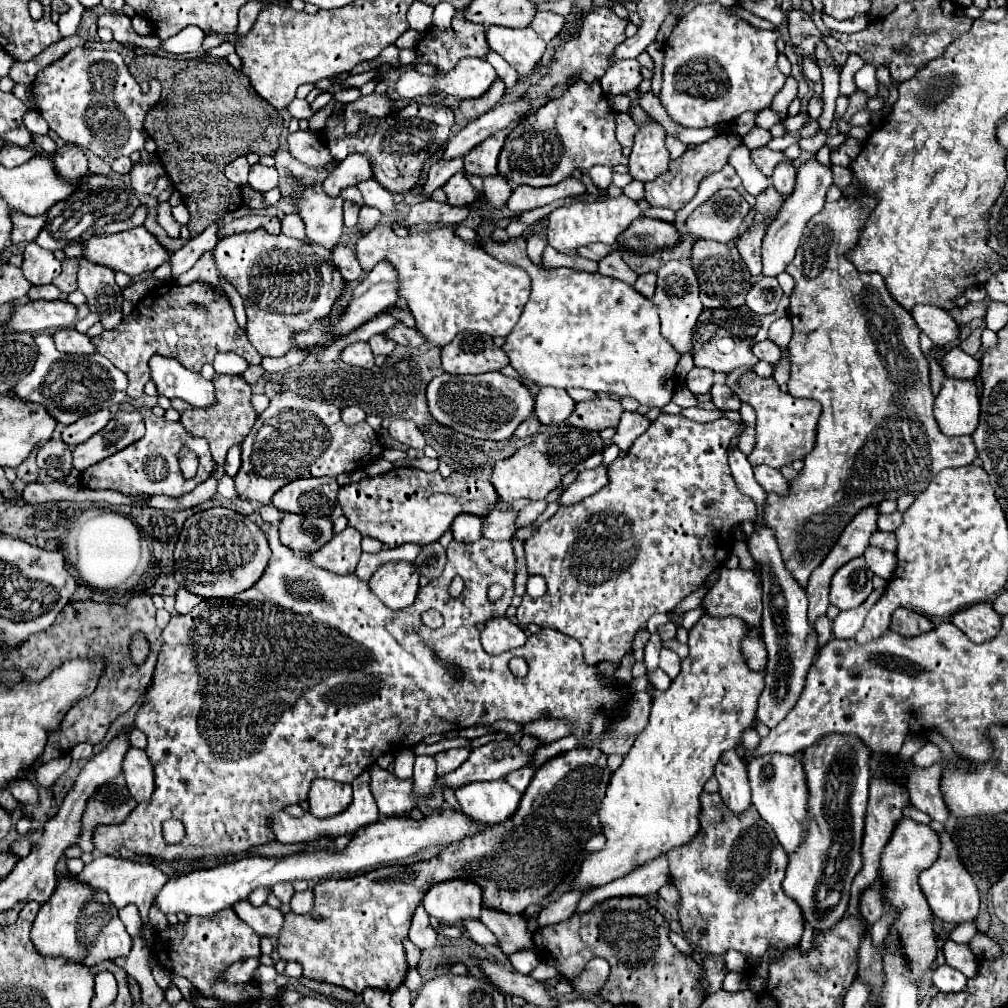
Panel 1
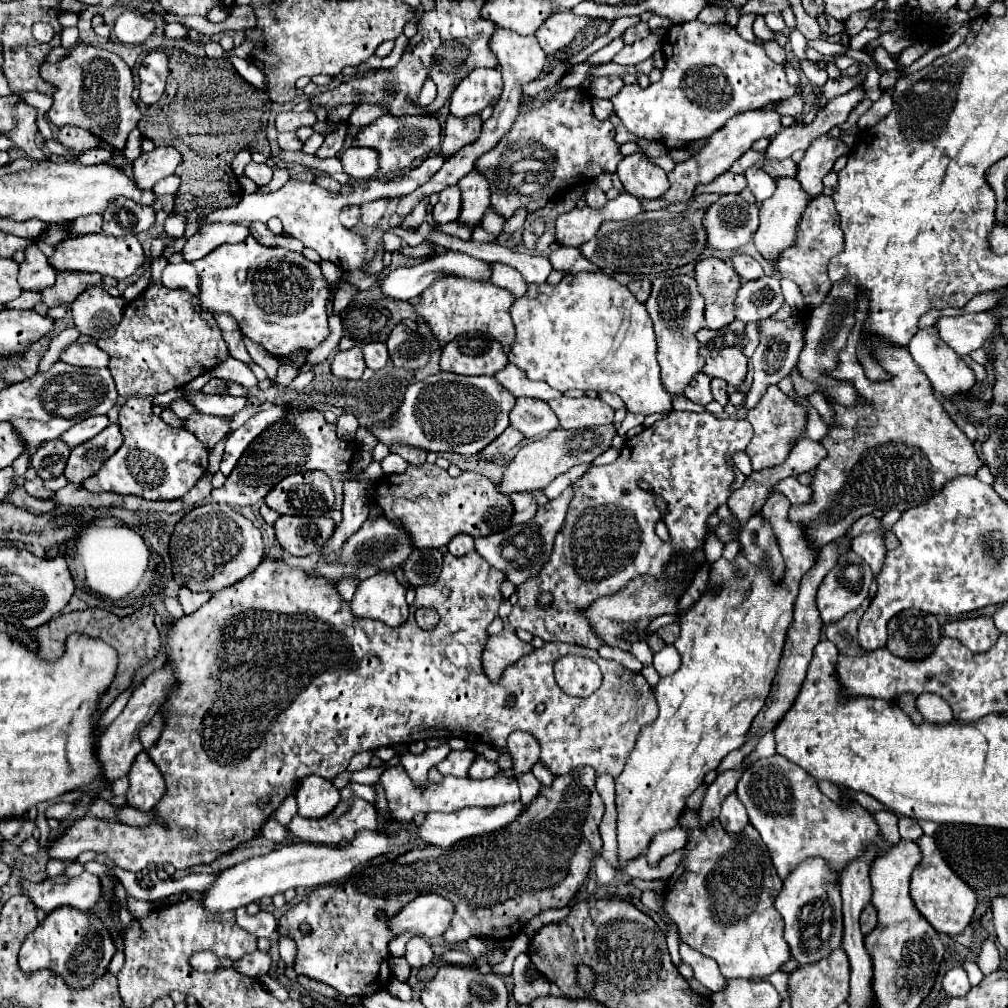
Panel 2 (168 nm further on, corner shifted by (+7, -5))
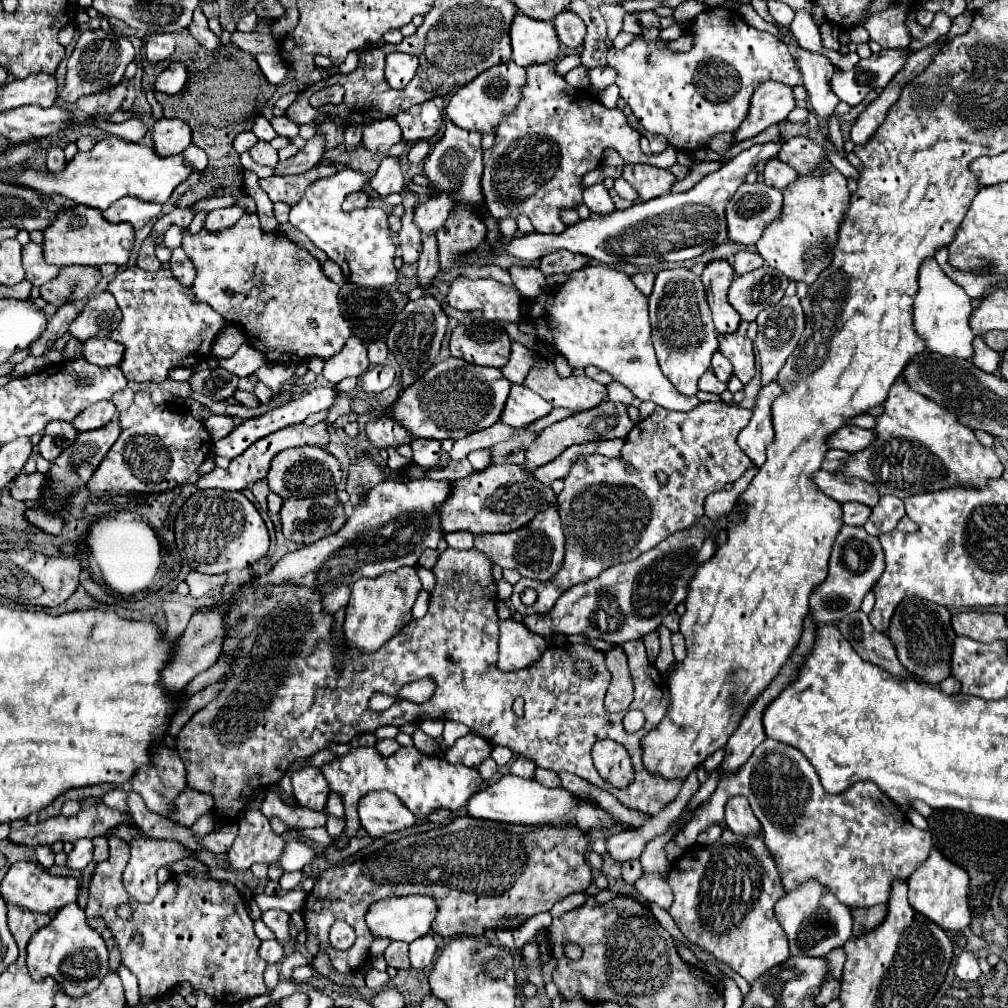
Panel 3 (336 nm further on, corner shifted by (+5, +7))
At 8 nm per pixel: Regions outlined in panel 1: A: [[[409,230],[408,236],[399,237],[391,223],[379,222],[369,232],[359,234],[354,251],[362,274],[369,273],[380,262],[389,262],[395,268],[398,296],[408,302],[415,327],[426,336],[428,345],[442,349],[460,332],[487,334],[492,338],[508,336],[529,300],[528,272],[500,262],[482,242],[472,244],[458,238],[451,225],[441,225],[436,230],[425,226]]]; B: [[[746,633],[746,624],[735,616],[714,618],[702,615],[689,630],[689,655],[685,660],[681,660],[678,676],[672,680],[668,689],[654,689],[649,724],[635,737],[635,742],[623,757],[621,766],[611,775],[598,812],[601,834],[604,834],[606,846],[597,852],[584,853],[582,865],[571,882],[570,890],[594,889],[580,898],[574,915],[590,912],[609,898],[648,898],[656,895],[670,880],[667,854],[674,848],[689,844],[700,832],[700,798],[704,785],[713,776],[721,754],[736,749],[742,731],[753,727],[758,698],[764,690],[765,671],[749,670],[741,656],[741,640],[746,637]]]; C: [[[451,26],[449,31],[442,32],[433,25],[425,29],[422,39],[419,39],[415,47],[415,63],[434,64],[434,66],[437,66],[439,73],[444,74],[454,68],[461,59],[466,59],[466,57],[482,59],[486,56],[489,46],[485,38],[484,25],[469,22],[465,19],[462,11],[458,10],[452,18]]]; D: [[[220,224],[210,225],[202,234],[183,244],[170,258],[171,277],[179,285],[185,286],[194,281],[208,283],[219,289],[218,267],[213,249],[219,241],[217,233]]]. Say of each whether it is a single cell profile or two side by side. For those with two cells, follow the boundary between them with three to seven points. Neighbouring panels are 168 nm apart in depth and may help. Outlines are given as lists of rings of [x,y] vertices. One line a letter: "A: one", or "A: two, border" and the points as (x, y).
A: one
B: two, border (666, 855), (659, 855), (635, 867), (622, 877), (594, 888)
C: one
D: two, border (212, 251), (207, 250), (188, 269), (173, 279)

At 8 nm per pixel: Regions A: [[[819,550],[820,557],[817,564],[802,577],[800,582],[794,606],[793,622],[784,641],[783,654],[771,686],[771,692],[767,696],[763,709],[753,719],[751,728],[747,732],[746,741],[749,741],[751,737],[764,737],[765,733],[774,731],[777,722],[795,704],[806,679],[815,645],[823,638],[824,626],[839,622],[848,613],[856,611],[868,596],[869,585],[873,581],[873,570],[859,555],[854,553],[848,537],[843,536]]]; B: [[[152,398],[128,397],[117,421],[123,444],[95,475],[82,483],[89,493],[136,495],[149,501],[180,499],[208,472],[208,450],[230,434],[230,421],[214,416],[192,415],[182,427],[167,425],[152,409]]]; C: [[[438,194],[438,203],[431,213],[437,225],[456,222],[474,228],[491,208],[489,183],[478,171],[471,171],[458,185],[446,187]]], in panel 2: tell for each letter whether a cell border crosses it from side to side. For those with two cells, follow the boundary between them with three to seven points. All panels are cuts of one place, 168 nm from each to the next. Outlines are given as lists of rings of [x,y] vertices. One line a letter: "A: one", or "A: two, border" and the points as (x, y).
A: two, border (850, 548), (824, 575), (816, 589), (814, 603), (823, 626)
B: two, border (183, 426), (196, 438), (207, 450)
C: two, border (458, 185), (460, 208), (455, 219), (456, 221)

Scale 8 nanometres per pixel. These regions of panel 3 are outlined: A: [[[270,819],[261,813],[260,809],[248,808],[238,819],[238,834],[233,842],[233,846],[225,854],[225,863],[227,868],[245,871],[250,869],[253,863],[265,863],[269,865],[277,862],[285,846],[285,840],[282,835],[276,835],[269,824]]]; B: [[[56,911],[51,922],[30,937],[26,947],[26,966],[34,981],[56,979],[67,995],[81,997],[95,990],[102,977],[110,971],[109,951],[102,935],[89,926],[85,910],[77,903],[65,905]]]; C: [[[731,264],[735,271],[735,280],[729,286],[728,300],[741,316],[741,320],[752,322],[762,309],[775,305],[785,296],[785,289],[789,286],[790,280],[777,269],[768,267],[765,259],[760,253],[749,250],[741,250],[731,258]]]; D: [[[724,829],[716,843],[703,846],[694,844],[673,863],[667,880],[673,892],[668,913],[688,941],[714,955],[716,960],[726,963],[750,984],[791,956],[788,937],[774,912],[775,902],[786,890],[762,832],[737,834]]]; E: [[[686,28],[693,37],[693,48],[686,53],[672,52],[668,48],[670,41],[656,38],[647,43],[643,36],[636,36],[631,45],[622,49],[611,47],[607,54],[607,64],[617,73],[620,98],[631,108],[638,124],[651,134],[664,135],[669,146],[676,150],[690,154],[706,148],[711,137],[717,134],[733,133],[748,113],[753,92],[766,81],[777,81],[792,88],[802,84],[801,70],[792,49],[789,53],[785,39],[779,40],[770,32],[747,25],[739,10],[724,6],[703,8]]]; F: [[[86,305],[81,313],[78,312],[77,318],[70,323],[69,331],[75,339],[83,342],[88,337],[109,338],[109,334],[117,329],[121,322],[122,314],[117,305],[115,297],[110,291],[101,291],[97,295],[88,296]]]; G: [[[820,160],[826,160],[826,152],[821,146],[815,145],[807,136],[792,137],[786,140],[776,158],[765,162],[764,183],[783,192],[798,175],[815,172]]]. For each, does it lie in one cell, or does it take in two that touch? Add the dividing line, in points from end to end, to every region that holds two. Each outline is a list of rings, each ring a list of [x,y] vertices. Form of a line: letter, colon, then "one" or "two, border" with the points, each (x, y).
A: one
B: one
C: two, border (765, 264), (750, 270), (735, 276)
D: one
E: one
F: one
G: two, border (775, 158), (788, 164), (798, 174)

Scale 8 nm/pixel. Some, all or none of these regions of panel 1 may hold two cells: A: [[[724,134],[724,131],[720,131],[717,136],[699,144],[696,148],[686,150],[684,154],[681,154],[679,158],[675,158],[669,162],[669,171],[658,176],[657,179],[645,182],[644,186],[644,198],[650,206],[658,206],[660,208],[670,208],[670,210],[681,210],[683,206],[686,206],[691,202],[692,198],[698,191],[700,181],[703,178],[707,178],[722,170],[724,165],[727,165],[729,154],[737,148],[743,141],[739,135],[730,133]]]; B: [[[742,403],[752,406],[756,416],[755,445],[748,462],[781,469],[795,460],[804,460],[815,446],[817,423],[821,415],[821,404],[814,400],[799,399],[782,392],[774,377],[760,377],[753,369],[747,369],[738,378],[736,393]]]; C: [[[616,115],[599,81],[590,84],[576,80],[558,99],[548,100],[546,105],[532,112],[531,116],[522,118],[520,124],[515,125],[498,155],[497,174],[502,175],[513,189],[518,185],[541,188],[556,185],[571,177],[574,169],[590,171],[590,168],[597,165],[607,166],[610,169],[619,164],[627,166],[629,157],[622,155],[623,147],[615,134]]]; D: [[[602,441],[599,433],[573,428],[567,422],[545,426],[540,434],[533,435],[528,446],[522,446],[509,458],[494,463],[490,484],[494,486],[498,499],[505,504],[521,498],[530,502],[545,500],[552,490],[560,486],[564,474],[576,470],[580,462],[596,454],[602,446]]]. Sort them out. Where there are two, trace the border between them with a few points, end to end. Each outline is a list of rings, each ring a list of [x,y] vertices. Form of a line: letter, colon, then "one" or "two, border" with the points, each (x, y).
A: one
B: one
C: one
D: one

